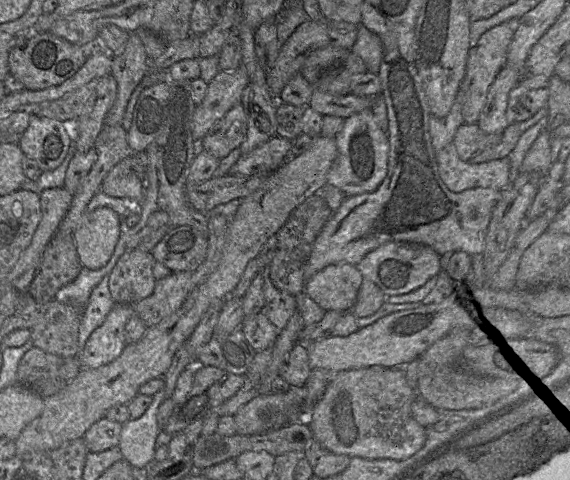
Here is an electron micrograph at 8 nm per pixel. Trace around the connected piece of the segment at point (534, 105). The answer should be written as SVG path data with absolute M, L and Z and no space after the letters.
M520 83L514 87L508 98L506 119L509 125L527 120L547 105L548 87L529 88Z

